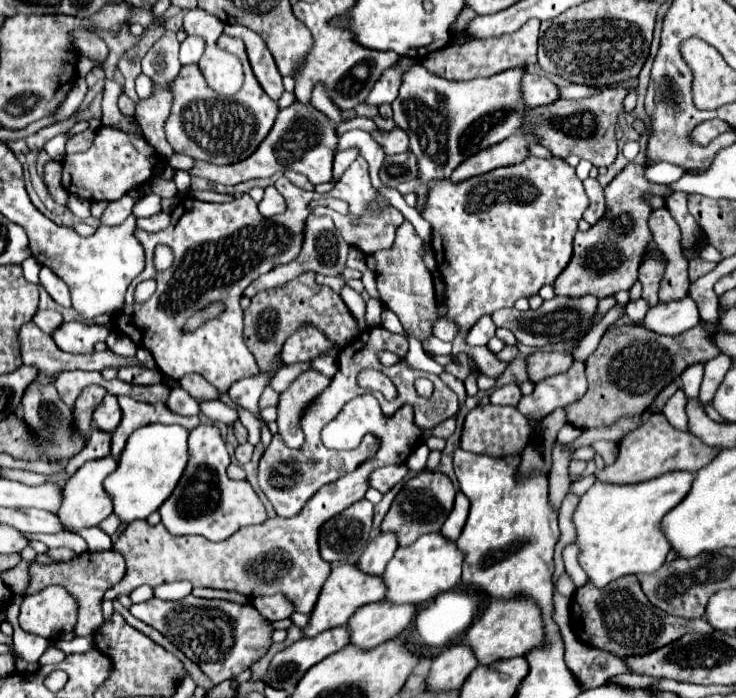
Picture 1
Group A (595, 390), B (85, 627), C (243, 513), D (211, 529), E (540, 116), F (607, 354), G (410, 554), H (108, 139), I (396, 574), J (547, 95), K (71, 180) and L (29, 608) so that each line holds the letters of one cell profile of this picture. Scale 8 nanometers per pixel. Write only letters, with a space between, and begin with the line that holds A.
A F
B
C D
E
G I
H K
J
L

